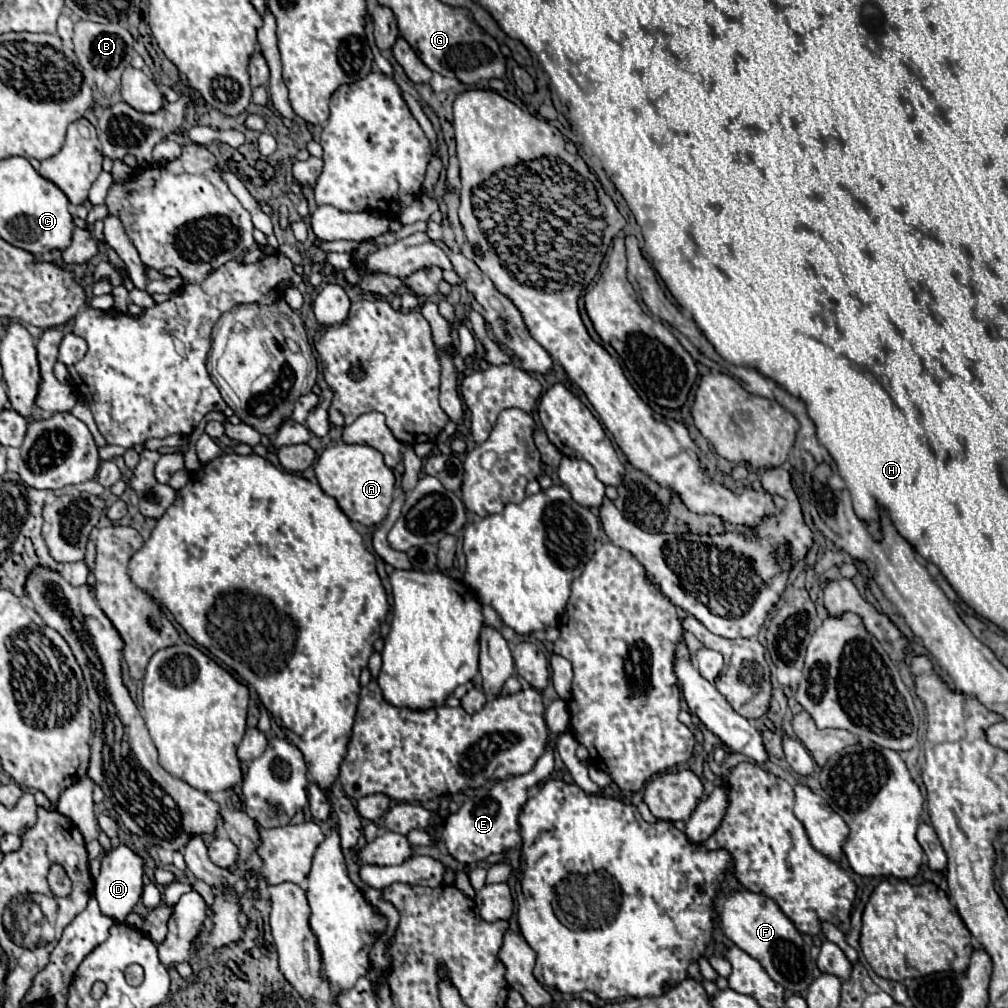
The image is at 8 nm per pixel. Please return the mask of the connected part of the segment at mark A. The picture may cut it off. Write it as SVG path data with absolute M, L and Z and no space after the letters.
M338 442L320 454L314 464L314 472L320 488L328 496L336 498L350 520L356 520L364 526L376 526L386 518L388 506L394 498L394 474L384 464L382 454L372 446Z

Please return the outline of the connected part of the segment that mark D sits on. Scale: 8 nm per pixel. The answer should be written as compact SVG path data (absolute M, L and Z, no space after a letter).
M126 844L102 852L102 866L100 866L100 876L96 878L96 892L94 892L102 914L114 918L116 922L124 922L126 914L132 912L136 902L140 900L144 886L142 878L144 878L144 858Z

